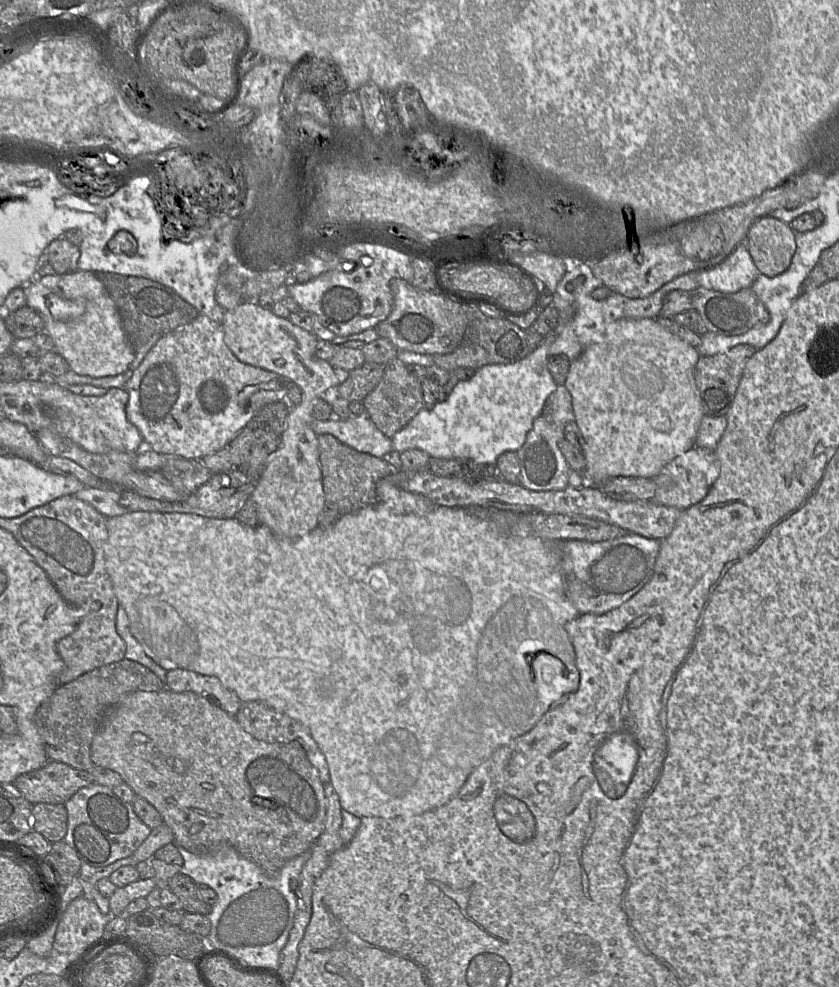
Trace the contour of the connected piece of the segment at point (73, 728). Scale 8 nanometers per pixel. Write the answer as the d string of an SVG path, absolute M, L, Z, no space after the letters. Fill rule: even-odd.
M126 658L59 685L52 696L38 707L35 715L35 723L41 733L49 761L89 770L94 766L90 754L91 743L104 712L131 693L158 692L164 688L165 684L150 669Z

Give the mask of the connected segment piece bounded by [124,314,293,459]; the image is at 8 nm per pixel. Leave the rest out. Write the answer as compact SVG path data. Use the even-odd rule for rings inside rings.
M199 314L191 322L163 335L149 350L125 383L129 394L125 411L148 448L160 454L202 459L227 445L264 406L286 400L289 382L293 381L241 362L225 344L221 324Z

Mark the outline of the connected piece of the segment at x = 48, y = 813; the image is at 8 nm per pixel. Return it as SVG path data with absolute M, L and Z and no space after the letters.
M64 804L32 805L32 829L51 843L64 839L67 832L67 811Z

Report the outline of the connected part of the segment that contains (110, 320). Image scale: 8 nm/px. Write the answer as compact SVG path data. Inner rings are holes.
M76 270L44 276L24 286L27 305L38 311L45 321L45 331L54 342L54 351L69 364L72 371L93 378L115 376L125 372L134 360L134 349L122 326L118 309L105 286L94 272Z

